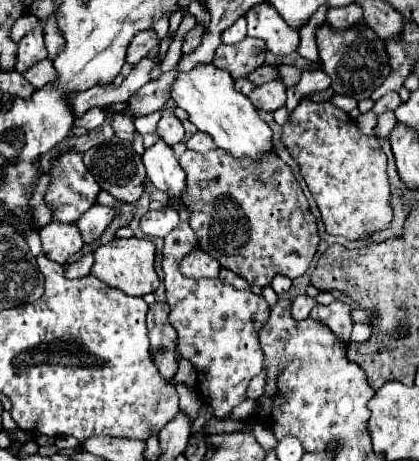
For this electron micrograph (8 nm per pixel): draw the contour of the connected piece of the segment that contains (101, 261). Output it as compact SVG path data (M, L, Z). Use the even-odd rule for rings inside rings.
M114 238L112 242L100 246L94 252L94 266L92 266L92 276L100 278L102 282L110 284L112 288L118 288L126 294L132 296L144 296L150 294L158 288L158 276L154 272L154 244L144 238Z

